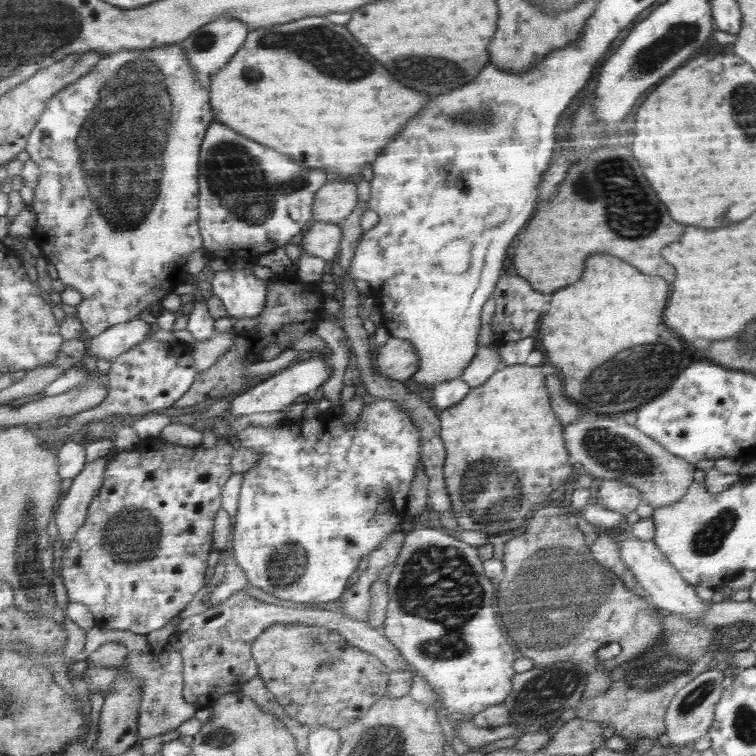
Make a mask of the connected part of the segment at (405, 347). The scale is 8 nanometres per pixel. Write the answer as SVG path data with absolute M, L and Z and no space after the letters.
M390 337L382 348L374 353L375 371L386 378L398 380L403 383L408 383L411 376L419 370L420 359L416 347L412 340L404 340L403 338Z

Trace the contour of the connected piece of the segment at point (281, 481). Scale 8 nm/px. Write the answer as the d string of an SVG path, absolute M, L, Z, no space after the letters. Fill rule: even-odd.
M378 398L370 406L364 406L360 417L352 426L343 425L340 418L329 417L324 414L321 419L318 416L305 420L290 419L288 423L282 422L280 427L265 428L258 425L251 425L238 432L236 442L242 448L261 451L262 457L254 467L243 474L242 485L240 488L238 507L235 517L235 531L233 541L229 543L234 550L234 559L237 565L246 573L247 581L252 586L257 586L260 590L280 598L280 600L290 600L293 602L332 602L336 598L341 598L344 594L344 582L352 576L356 570L360 558L368 552L372 553L380 547L389 534L398 525L405 525L407 521L407 511L409 496L413 490L414 478L417 478L418 464L420 460L420 433L416 425L409 419L409 410L402 408L391 398Z

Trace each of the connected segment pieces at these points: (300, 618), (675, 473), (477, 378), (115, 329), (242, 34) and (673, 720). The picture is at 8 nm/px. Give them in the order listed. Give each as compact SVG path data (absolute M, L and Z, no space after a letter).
M238 591L230 595L230 598L222 604L210 607L202 614L182 619L176 626L176 631L169 636L167 645L180 653L184 664L185 701L193 704L197 709L210 708L221 696L240 692L244 684L258 674L258 664L252 655L252 644L256 642L258 635L279 623L326 627L341 633L359 649L374 653L374 656L385 663L390 672L409 671L413 668L398 648L381 633L381 630L370 628L364 621L344 617L336 610L275 606L262 602L244 591Z
M583 413L580 418L564 426L565 447L569 449L570 456L581 465L582 472L592 474L597 481L616 480L622 484L632 485L642 493L641 503L648 503L654 510L678 503L686 495L693 483L695 465L690 461L674 456L663 445L653 438L646 436L641 429L630 425L622 419L594 417Z
M479 347L469 366L461 374L461 379L473 389L484 384L500 366L501 358L498 347L496 349Z
M138 319L110 327L100 336L91 337L89 354L113 362L150 338L152 324Z
M232 18L207 23L181 42L189 56L190 65L197 70L199 80L209 80L226 62L239 52L252 31L250 26Z
M715 668L708 669L677 692L672 702L669 703L664 720L666 724L665 735L670 745L687 747L710 732L716 706L721 698L722 691L725 689L724 677L722 671Z

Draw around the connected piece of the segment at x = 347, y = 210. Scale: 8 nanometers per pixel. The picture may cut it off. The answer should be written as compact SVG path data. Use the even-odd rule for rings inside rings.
M335 177L316 194L313 204L313 222L339 224L352 215L356 200L356 182L342 182Z

